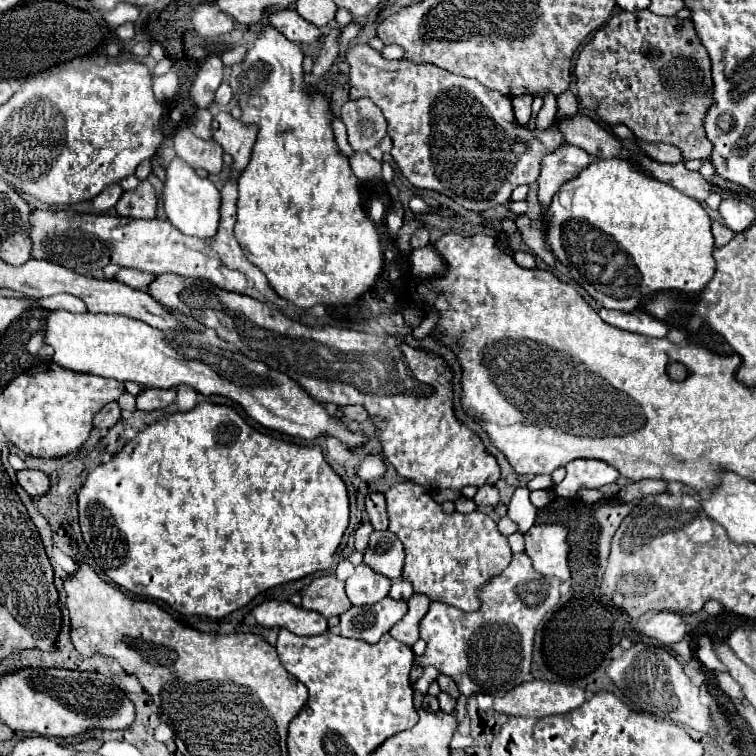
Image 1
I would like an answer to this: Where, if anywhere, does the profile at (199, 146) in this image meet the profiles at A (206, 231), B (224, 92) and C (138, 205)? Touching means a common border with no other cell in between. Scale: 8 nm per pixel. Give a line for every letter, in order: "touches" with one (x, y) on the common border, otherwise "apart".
A: touches (186, 162)
B: apart
C: apart

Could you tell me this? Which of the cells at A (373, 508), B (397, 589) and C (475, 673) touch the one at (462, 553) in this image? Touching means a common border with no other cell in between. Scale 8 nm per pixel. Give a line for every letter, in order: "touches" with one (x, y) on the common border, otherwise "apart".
A: touches (387, 510)
B: touches (410, 582)
C: touches (478, 593)

